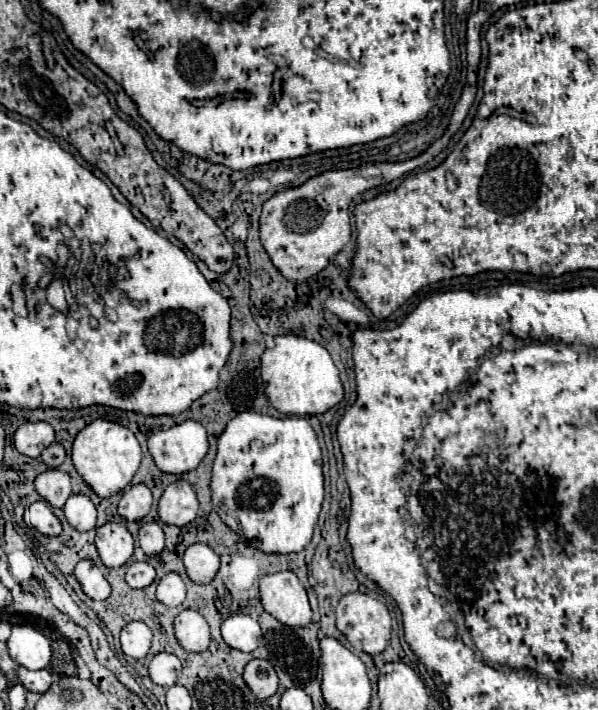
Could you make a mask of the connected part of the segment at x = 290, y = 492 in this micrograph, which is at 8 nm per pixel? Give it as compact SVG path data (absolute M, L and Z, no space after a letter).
M254 411L238 413L218 439L218 455L212 467L212 507L240 537L264 553L298 553L314 533L324 501L322 449L316 431L304 417L276 419Z

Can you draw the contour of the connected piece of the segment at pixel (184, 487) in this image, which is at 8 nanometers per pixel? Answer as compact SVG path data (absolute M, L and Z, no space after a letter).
M180 479L166 487L160 503L158 503L158 515L168 525L184 527L196 519L198 513L198 499L194 487Z

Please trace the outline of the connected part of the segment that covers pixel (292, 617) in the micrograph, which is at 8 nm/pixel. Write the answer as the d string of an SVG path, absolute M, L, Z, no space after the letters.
M292 571L264 575L260 579L264 609L288 627L306 627L312 619L306 589Z

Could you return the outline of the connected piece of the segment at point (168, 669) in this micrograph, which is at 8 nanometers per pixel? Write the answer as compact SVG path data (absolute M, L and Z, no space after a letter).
M158 653L150 661L150 679L156 685L172 687L174 683L178 683L180 671L182 671L180 659L176 655L172 655L172 653Z

